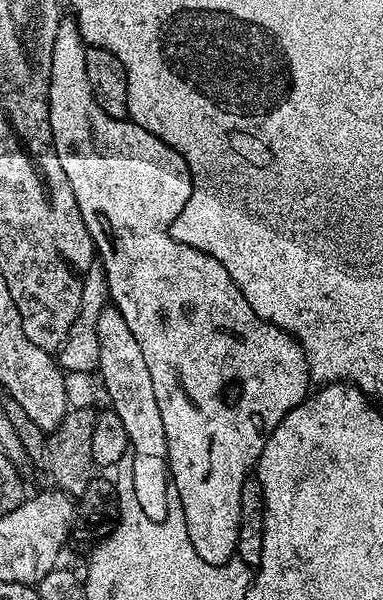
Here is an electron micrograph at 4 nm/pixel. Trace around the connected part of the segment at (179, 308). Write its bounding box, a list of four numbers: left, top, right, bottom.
[49,16,312,566]

